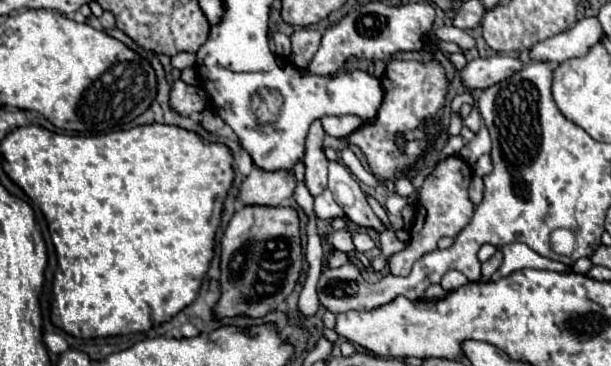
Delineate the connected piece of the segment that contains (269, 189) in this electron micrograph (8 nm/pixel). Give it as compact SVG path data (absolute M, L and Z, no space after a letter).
M256 168L244 178L236 200L244 206L280 206L284 198L292 198L294 186L296 178L292 172L262 172Z

